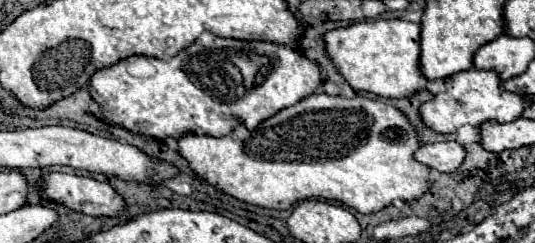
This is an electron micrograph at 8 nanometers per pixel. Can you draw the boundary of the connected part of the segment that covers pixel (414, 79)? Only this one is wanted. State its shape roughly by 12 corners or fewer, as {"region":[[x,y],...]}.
{"region":[[360,21],[324,35],[354,91],[424,91],[420,23]]}

